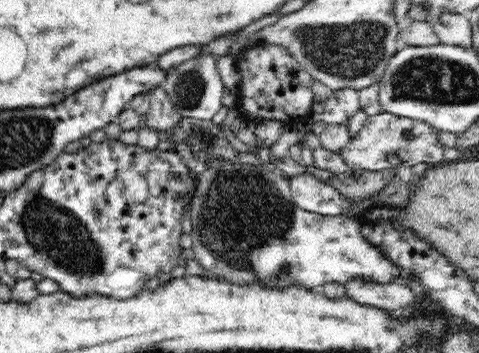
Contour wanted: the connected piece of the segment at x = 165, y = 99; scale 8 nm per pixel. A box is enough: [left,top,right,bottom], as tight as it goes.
[143,84,181,135]

